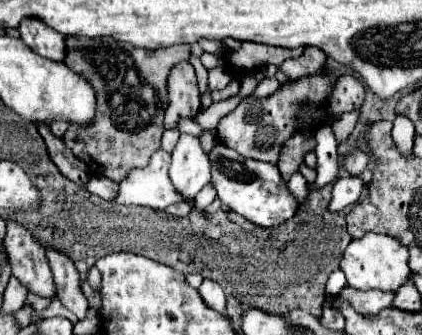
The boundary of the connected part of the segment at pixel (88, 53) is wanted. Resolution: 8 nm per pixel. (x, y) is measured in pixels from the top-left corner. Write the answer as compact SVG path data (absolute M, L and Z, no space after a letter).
M66 38L64 64L88 80L98 94L96 122L92 128L68 126L64 144L74 156L86 160L90 170L98 176L106 176L120 182L132 168L146 168L150 156L160 148L162 120L168 108L166 80L170 70L190 58L190 46L170 46L162 50L142 50L114 38Z

